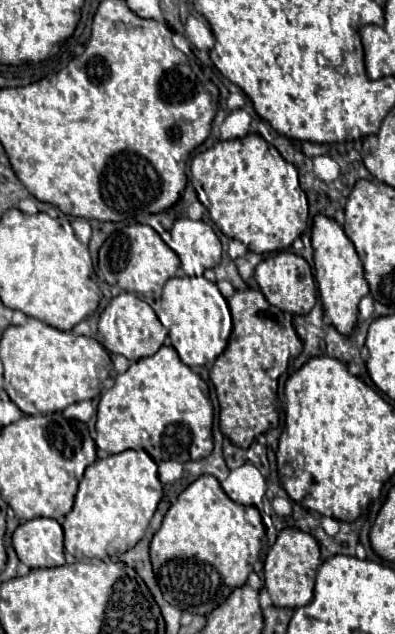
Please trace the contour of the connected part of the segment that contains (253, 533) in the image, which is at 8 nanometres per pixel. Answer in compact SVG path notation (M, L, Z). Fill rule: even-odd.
M201 476L193 484L189 484L175 504L167 510L161 528L155 532L151 540L151 566L157 578L157 584L163 592L163 598L185 612L207 616L215 610L233 588L239 588L247 582L247 576L253 572L253 564L259 560L261 542L265 536L265 526L261 514L255 506L243 506L233 502L221 488L215 476Z

